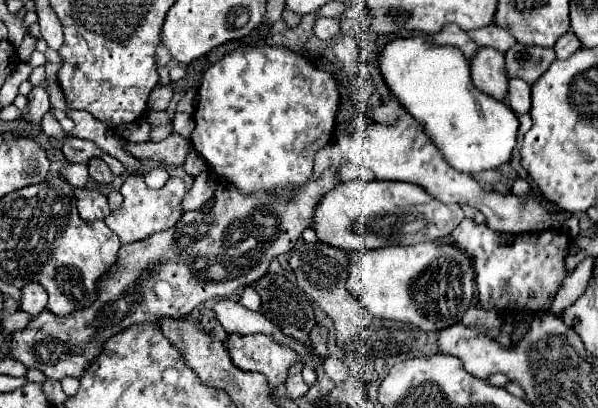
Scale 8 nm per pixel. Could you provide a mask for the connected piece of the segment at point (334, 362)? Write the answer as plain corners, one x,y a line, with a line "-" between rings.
331,355
325,357
325,361
323,361
323,369
325,369
325,373
327,373
335,383
341,383
343,379
349,377
349,369
347,369
347,365
341,363
339,359
331,357

